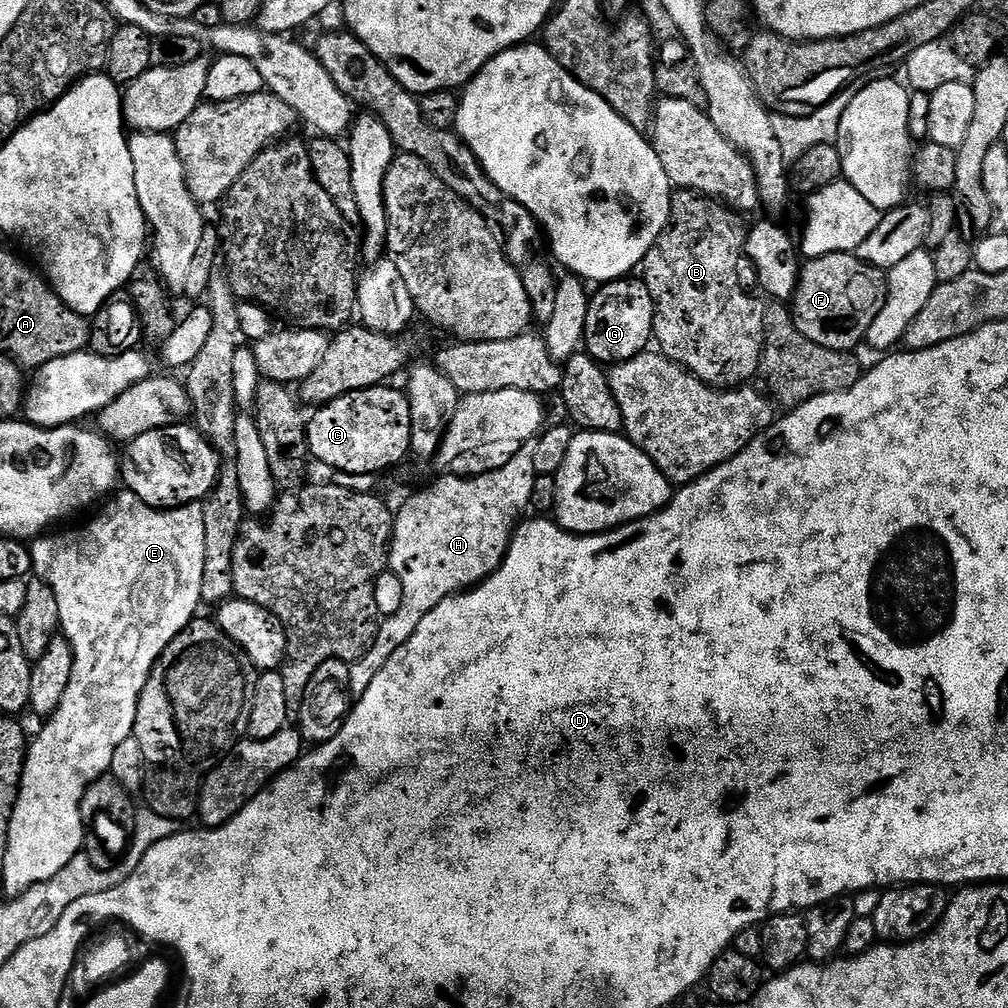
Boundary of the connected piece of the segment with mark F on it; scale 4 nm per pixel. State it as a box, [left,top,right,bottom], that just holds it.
[790,252,888,352]

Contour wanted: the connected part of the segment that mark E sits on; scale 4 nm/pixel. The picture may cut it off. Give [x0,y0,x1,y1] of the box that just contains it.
[2,490,206,898]

